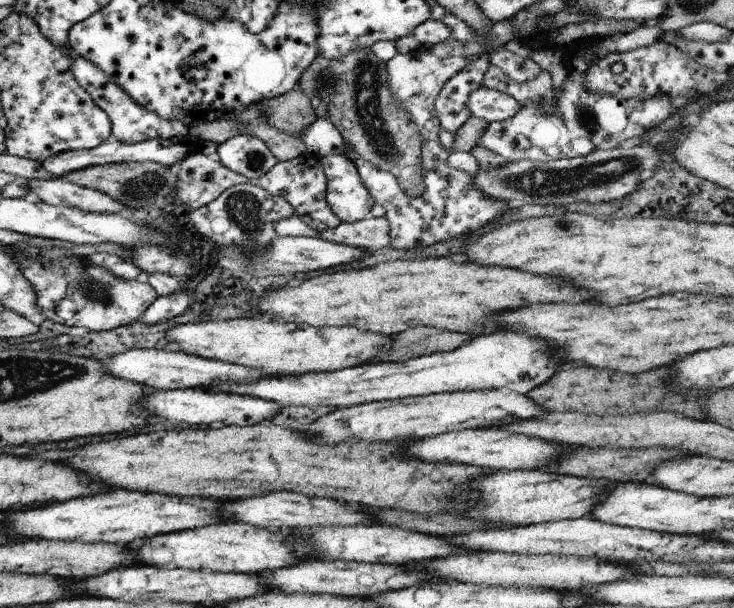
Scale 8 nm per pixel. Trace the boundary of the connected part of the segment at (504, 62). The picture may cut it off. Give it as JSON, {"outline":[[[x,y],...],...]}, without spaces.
{"outline":[[[505,48],[488,53],[490,63],[498,66],[510,80],[518,84],[530,82],[540,74],[539,66],[531,58],[524,62],[523,58]]]}

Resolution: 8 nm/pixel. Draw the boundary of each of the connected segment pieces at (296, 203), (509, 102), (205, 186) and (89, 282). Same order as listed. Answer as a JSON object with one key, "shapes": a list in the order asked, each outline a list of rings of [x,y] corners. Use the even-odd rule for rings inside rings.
{"shapes":[[[[302,154],[294,160],[277,162],[272,170],[253,181],[256,186],[276,196],[282,196],[294,208],[295,215],[314,230],[324,232],[336,228],[341,220],[332,212],[326,200],[327,180],[321,159],[310,154]]],[[[480,87],[470,94],[468,108],[472,116],[491,123],[512,118],[518,110],[522,110],[522,104],[513,96],[508,96],[498,90]]],[[[193,152],[180,165],[171,200],[180,198],[188,208],[202,208],[232,185],[248,182],[243,175],[226,168],[218,158],[201,152]]],[[[24,242],[11,244],[16,254],[16,268],[36,292],[36,306],[42,308],[47,323],[58,322],[66,326],[84,326],[91,331],[107,331],[126,326],[142,318],[142,314],[156,302],[159,294],[148,282],[122,280],[112,276],[104,268],[88,266],[88,258],[70,256],[60,244],[48,246],[26,246]]]]}

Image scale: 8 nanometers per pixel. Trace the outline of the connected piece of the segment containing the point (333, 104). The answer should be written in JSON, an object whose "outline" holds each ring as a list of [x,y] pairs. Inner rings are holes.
{"outline":[[[371,47],[356,48],[340,58],[318,55],[301,76],[297,88],[311,98],[330,100],[328,120],[352,150],[378,170],[386,170],[409,197],[422,196],[422,136],[408,110],[388,90],[387,63]]]}

